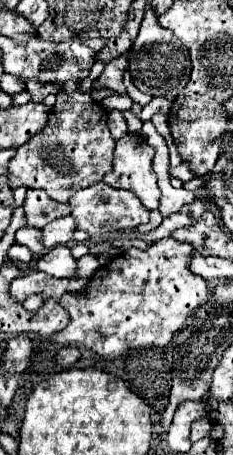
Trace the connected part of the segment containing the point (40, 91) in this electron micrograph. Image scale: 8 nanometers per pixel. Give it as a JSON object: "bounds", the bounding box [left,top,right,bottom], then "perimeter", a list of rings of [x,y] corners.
{"bounds":[25,79,59,103],"perimeter":[[[25,79],[25,87],[31,93],[31,99],[41,103],[49,93],[57,95],[59,93],[59,85],[55,83],[39,83],[39,79]]]}

